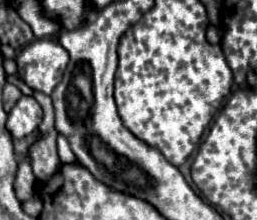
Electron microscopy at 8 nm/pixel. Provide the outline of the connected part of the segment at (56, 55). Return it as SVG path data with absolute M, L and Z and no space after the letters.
M33 40L17 56L19 78L43 94L51 94L69 64L69 52L53 40Z

